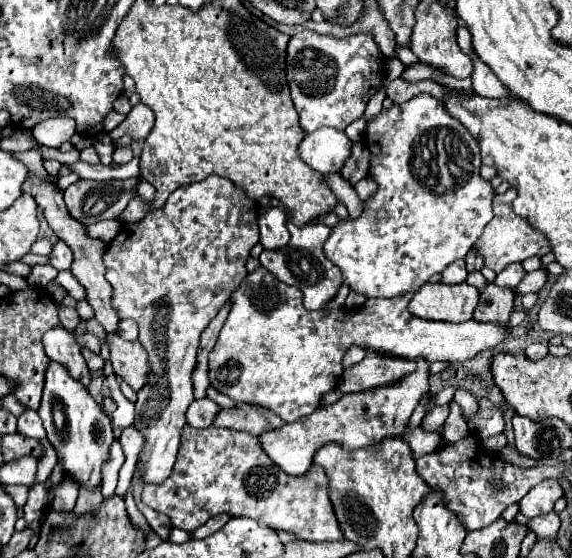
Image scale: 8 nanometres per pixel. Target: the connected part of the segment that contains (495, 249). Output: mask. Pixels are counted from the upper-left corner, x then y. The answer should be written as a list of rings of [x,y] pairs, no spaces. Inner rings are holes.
[[[512,187],[510,191],[506,191],[504,195],[496,195],[494,199],[494,217],[492,221],[486,225],[480,241],[476,241],[474,245],[474,251],[478,255],[482,255],[484,259],[484,265],[496,273],[500,273],[508,263],[514,263],[514,261],[524,261],[532,255],[546,255],[550,251],[550,245],[548,241],[542,237],[542,233],[538,233],[538,229],[530,229],[530,225],[526,225],[526,221],[522,221],[522,217],[514,215],[512,211],[512,201],[516,197],[516,189]]]

